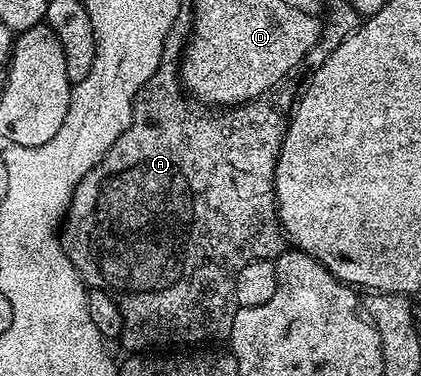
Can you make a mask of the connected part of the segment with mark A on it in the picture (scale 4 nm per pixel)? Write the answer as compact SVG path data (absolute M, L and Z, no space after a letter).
M163 49L163 56L157 71L150 76L143 84L143 88L137 93L137 98L133 101L133 119L129 127L119 136L119 140L115 140L115 144L111 144L111 148L103 156L103 160L99 160L99 164L95 164L91 168L91 172L87 172L87 176L83 176L79 180L79 184L73 187L73 198L69 202L69 208L63 215L63 245L65 254L71 260L71 264L79 272L79 276L85 282L86 287L94 290L102 290L107 292L107 296L111 296L115 300L115 304L119 304L119 312L123 316L123 328L119 339L120 345L123 344L129 349L129 352L145 352L148 346L165 346L161 348L173 348L176 342L217 342L228 339L231 332L231 324L233 316L237 313L239 307L235 300L235 280L239 276L239 272L243 272L243 268L247 268L247 264L251 264L251 260L267 260L268 258L277 259L277 257L285 253L287 249L287 239L281 229L280 222L277 221L277 204L273 197L273 173L277 167L277 157L281 151L281 145L285 139L285 131L289 125L291 106L288 106L281 98L266 97L264 100L256 100L245 102L236 108L226 109L224 112L217 112L214 118L206 120L202 126L193 126L193 110L185 103L186 95L183 93L182 87L179 85L179 77L173 70L173 58L169 58L169 50Z

